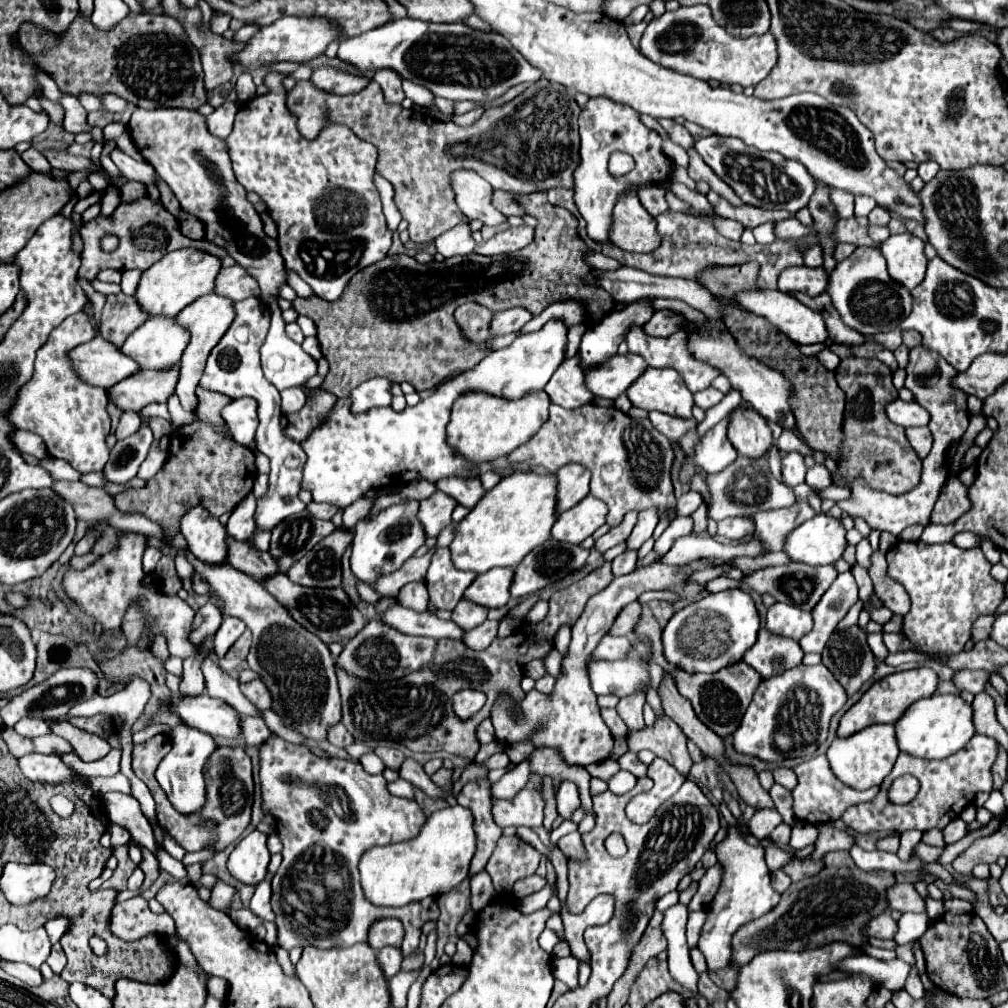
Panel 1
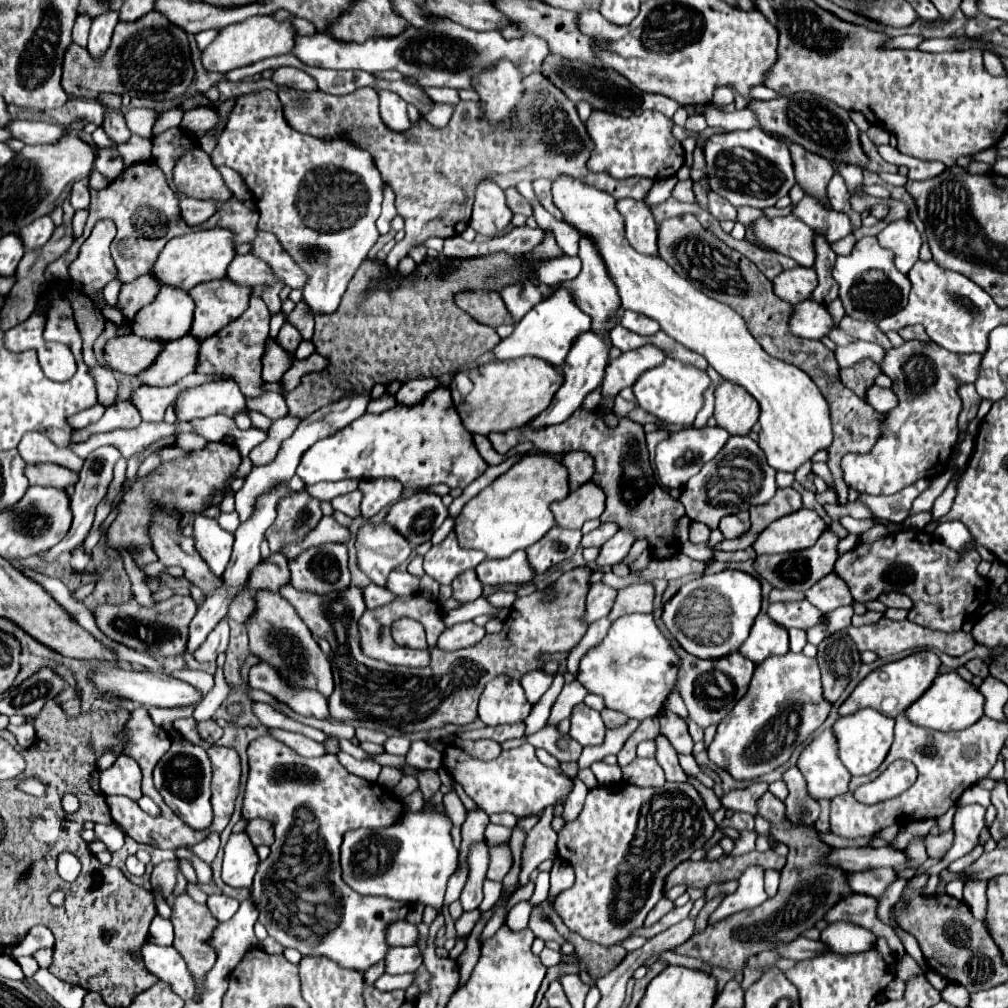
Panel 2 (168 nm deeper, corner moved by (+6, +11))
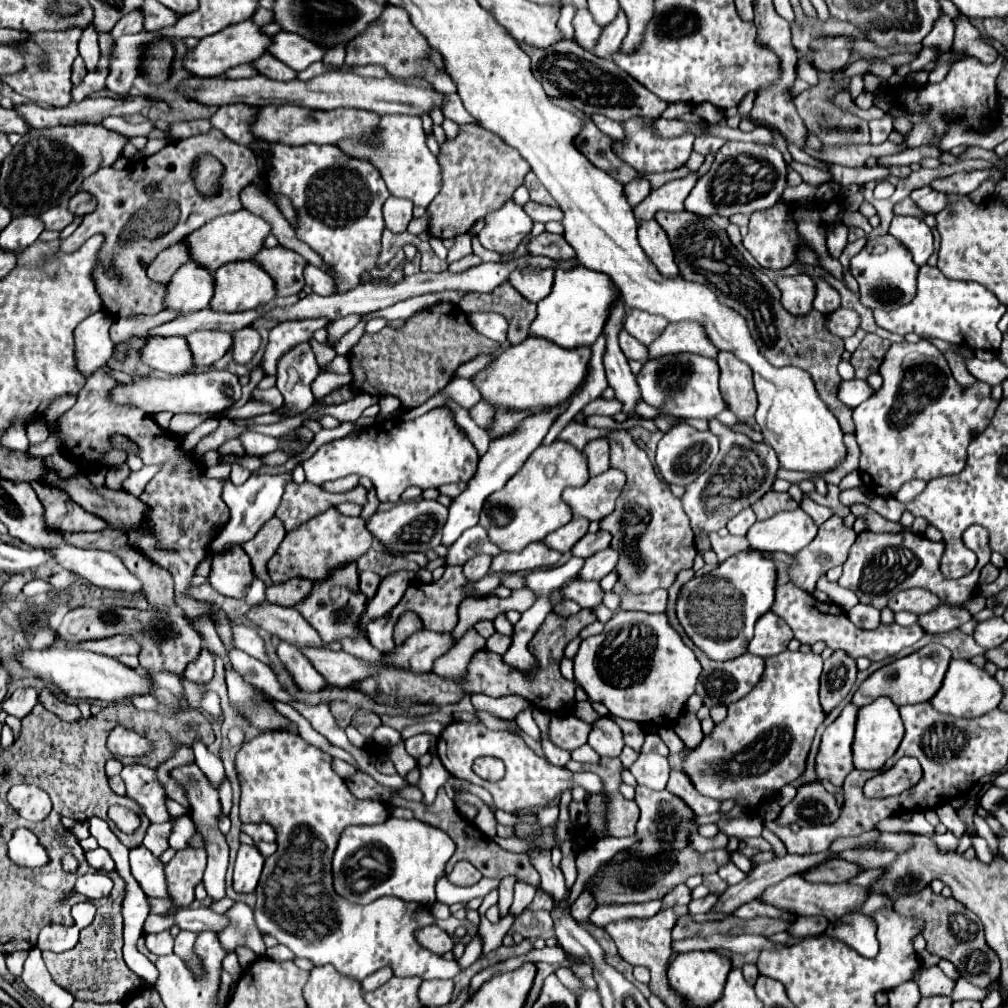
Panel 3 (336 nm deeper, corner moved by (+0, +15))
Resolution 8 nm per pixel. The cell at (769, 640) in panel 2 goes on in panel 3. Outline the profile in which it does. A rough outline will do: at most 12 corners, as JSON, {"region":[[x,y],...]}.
{"region":[[767,612],[755,624],[749,652],[769,658],[787,650],[791,628]]}

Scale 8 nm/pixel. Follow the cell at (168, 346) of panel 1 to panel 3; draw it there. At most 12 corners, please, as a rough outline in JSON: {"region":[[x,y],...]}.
{"region":[[183,264],[167,284],[167,308],[209,306],[213,272]]}

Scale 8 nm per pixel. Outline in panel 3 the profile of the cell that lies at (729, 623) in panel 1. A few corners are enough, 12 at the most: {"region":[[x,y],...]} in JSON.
{"region":[[749,548],[679,592],[709,658],[747,652],[775,600],[773,560]]}

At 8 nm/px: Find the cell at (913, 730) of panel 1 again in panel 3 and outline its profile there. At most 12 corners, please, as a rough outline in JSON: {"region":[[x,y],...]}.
{"region":[[951,660],[935,710],[977,718],[1005,690],[969,660]]}

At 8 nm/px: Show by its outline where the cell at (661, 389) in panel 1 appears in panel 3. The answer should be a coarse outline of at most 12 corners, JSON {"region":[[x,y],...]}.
{"region":[[673,354],[637,374],[663,414],[711,420],[727,408],[713,358]]}

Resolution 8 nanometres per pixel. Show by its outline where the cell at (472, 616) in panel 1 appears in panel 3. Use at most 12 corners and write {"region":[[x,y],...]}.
{"region":[[491,556],[467,560],[463,566],[469,580],[479,580],[489,572]]}

